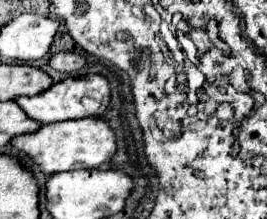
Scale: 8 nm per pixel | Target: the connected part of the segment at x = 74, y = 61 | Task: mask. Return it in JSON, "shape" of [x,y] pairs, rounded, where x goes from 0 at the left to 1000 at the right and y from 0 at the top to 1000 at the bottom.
{"shape":[[[262,233],[202,242],[187,260],[187,306],[202,306],[210,324],[292,324],[315,297],[322,297],[322,269],[292,242],[262,242]]]}

